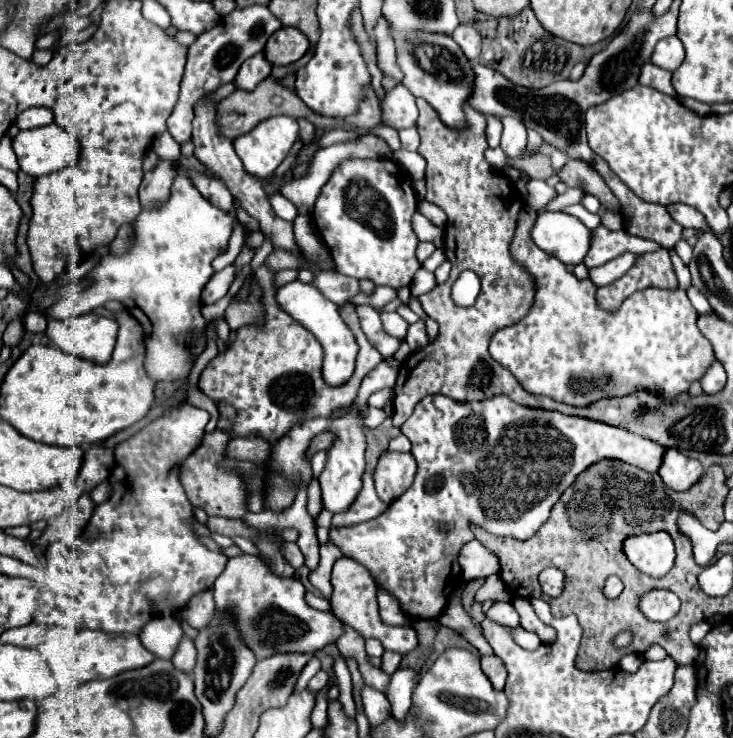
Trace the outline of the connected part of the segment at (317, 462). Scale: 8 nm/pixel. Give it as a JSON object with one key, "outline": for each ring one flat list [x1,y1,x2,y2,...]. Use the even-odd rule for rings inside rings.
{"outline":[[328,450,319,451,311,459,312,472,314,474,313,477,315,478,318,478,324,470,326,464,326,451]]}

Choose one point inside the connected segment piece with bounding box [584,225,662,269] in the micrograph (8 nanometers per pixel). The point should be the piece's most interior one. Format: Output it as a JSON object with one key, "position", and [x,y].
{"position":[605,244]}

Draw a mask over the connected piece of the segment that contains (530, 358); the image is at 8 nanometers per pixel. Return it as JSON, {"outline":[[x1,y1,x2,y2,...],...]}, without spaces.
{"outline":[[524,209,520,213,520,223,516,229,516,237,512,241,514,259,534,277,536,281,536,297,530,313,516,325,504,327,494,333,490,341,490,355,506,367,518,383,534,395,546,395,566,405,586,407,606,397,624,397,634,391,650,391,658,397,672,401,682,393,688,393,694,381,700,381,708,367,714,363,714,351,710,341,696,327,698,313,692,307,686,291,682,287,676,289,644,289,636,291,624,299,616,313,604,311,596,303,596,285,590,279,576,279,564,263,556,257,544,253,532,241,532,227,536,221,536,211]]}

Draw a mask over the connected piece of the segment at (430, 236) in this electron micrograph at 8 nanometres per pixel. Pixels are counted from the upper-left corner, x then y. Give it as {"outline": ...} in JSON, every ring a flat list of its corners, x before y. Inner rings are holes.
{"outline":[[416,211,412,215,412,227,414,227,414,233,418,235,420,241,434,241,440,247,442,231,438,227,432,227,432,223,428,223,428,219,424,219,424,215,420,211]]}

